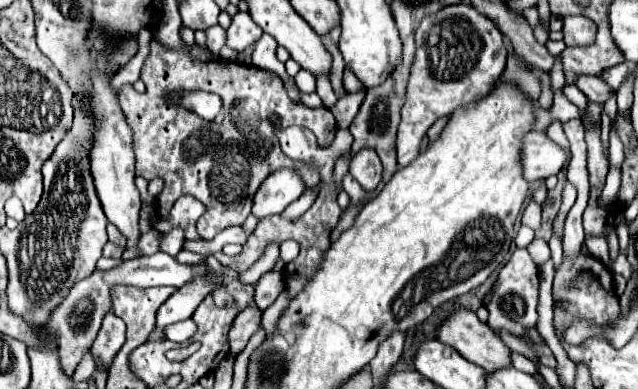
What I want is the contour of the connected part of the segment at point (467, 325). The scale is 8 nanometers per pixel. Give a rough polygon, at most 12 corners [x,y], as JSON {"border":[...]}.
{"border":[[469,309],[437,339],[487,373],[511,367],[511,349]]}

